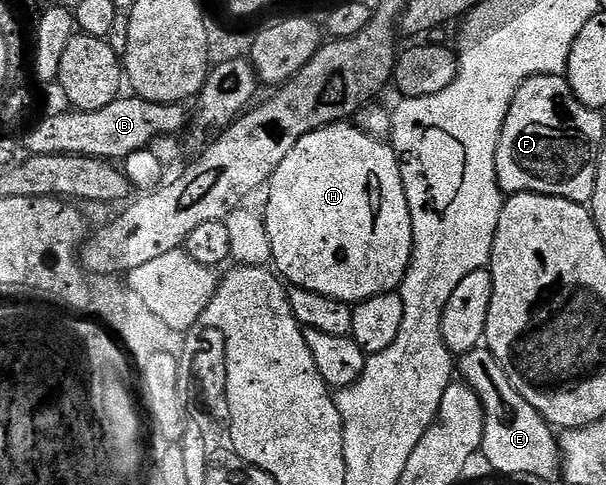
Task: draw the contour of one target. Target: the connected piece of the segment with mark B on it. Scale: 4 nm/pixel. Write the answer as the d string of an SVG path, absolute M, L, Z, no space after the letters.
M137 95L129 96L108 103L108 107L100 107L100 111L69 111L44 116L43 121L26 137L29 152L79 153L85 157L124 159L132 155L132 151L150 146L158 136L181 134L181 129L186 125L185 104L161 105L155 101L145 101Z

